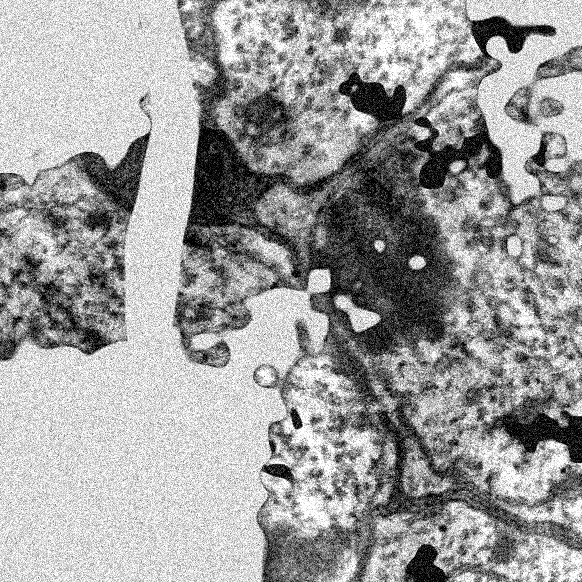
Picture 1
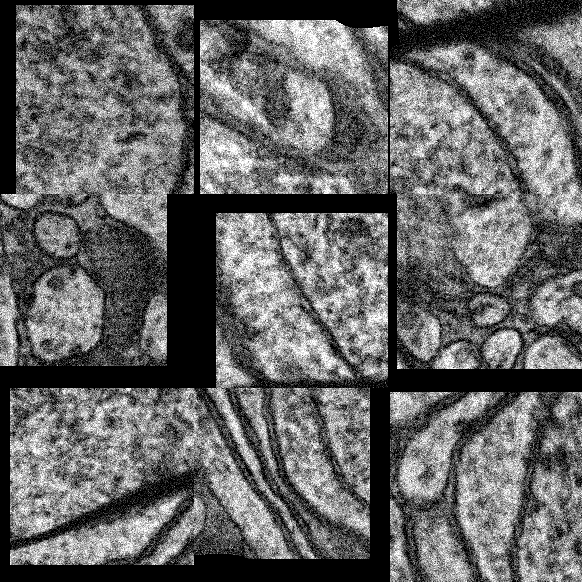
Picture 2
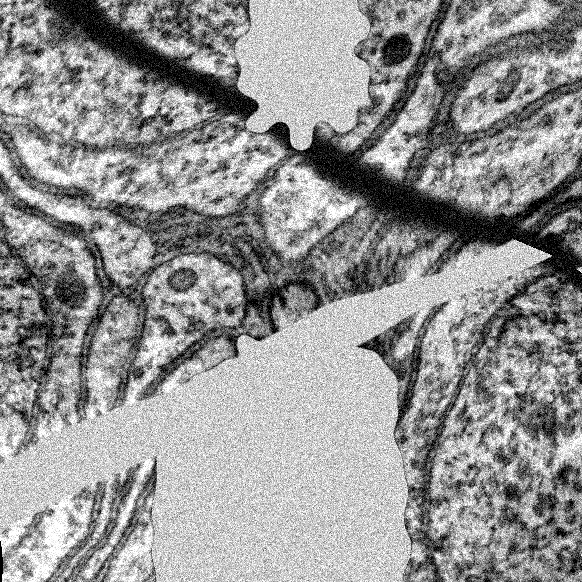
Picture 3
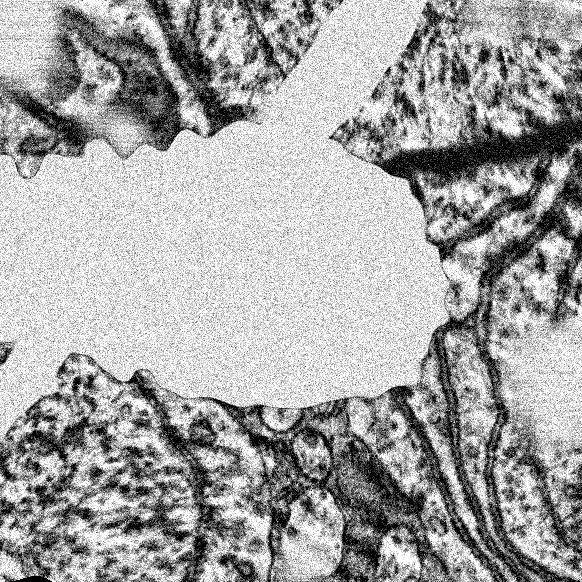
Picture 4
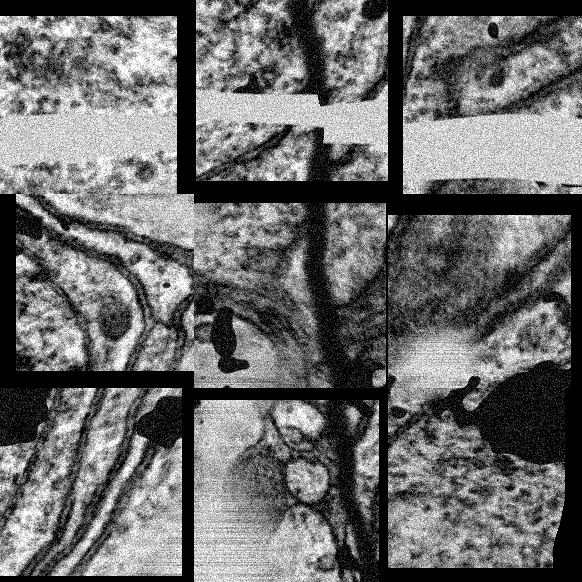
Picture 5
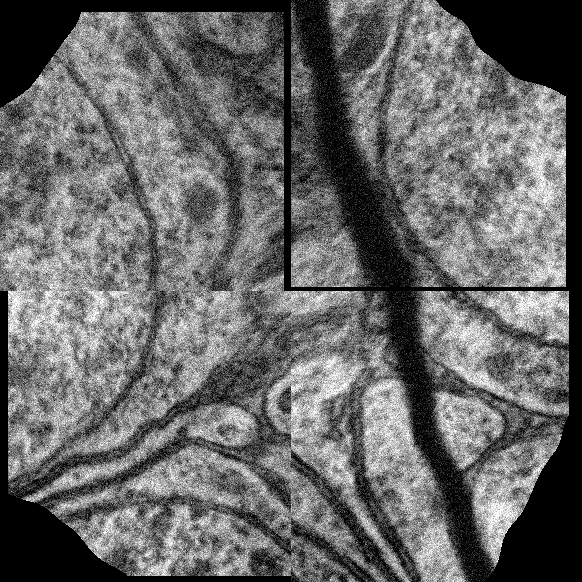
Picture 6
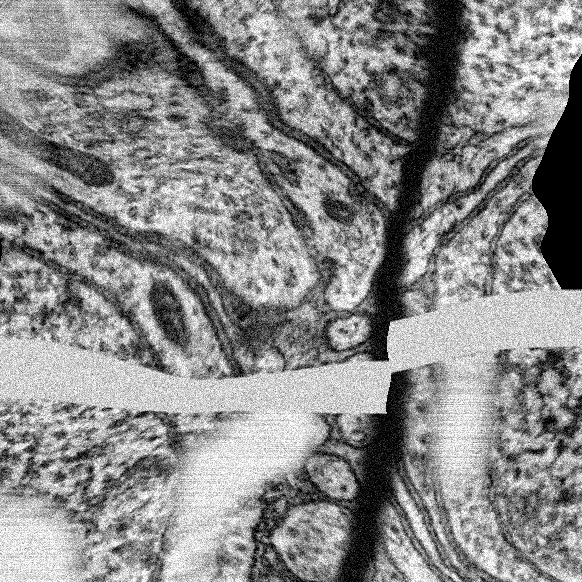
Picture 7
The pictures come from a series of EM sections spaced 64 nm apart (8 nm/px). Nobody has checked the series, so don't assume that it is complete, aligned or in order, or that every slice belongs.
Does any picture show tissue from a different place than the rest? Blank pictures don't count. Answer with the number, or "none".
1

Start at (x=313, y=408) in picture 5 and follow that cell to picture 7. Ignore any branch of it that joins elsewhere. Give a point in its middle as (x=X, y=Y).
(x=357, y=421)

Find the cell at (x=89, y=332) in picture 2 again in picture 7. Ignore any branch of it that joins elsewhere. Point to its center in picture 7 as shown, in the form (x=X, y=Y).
(x=326, y=541)

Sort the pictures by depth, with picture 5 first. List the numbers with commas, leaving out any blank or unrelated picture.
5, 3, 6, 2, 4, 7

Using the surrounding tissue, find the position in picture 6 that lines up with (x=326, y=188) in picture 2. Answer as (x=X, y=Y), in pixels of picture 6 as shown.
(x=278, y=69)

